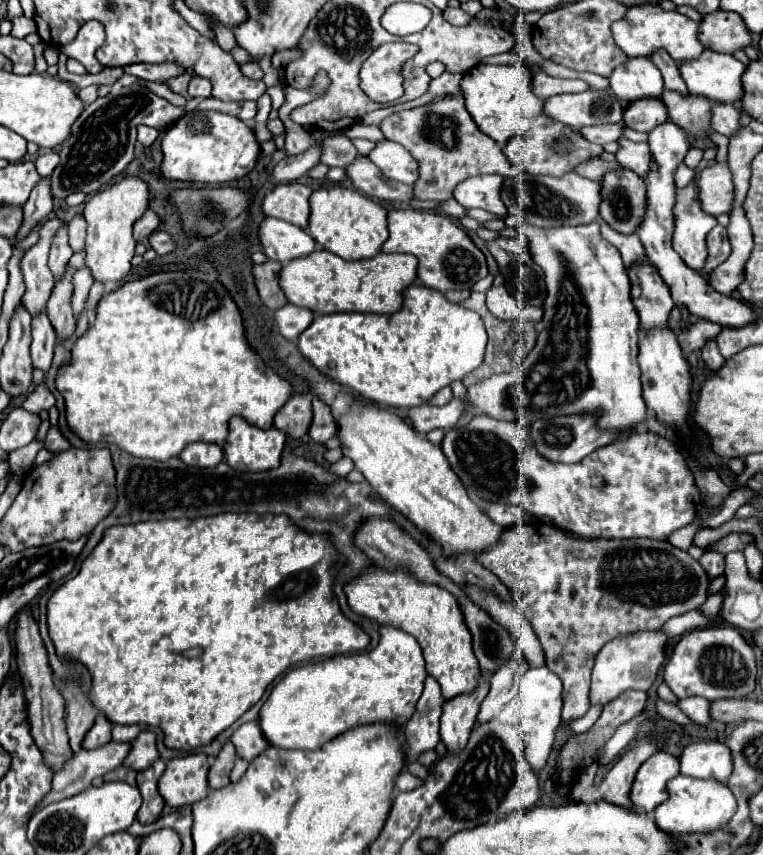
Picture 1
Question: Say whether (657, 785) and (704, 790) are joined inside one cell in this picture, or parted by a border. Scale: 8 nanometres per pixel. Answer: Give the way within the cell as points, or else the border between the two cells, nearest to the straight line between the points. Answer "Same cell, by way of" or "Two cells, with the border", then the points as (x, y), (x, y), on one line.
Two cells, with the border (653, 814), (654, 810), (661, 803), (664, 803), (668, 799), (667, 783), (671, 779), (677, 777), (677, 775), (681, 774)

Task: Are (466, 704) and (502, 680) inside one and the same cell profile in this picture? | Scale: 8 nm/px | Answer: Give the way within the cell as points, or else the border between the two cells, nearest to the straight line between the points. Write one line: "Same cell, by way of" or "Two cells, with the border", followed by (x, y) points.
Two cells, with the border (476, 724), (476, 718), (479, 714), (480, 704), (483, 702), (483, 699), (485, 699), (485, 697), (487, 696), (489, 690), (488, 680)

